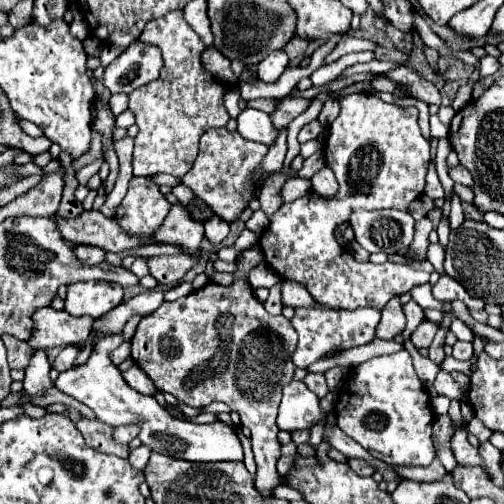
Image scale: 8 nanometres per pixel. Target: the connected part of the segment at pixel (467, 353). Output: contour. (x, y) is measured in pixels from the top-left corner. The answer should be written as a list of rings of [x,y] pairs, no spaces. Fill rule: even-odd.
[[[459,342],[453,346],[453,358],[455,360],[469,360],[473,356],[473,344],[471,342]]]

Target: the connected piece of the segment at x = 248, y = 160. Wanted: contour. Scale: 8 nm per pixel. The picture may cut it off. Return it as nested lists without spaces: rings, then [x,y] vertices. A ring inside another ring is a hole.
[[[213,128],[201,136],[199,156],[193,168],[183,176],[183,184],[189,186],[217,216],[235,222],[261,190],[257,170],[261,170],[263,156],[267,156],[265,144],[251,142],[239,132],[229,132],[227,128]]]

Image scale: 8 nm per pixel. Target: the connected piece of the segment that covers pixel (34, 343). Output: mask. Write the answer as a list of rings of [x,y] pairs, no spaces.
[[[51,306],[35,310],[35,328],[27,344],[35,350],[45,350],[53,346],[83,344],[91,334],[91,316],[71,316],[65,310],[55,310]]]

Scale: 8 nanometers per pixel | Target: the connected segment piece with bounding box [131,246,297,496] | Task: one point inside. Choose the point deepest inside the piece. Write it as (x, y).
(217, 345)

